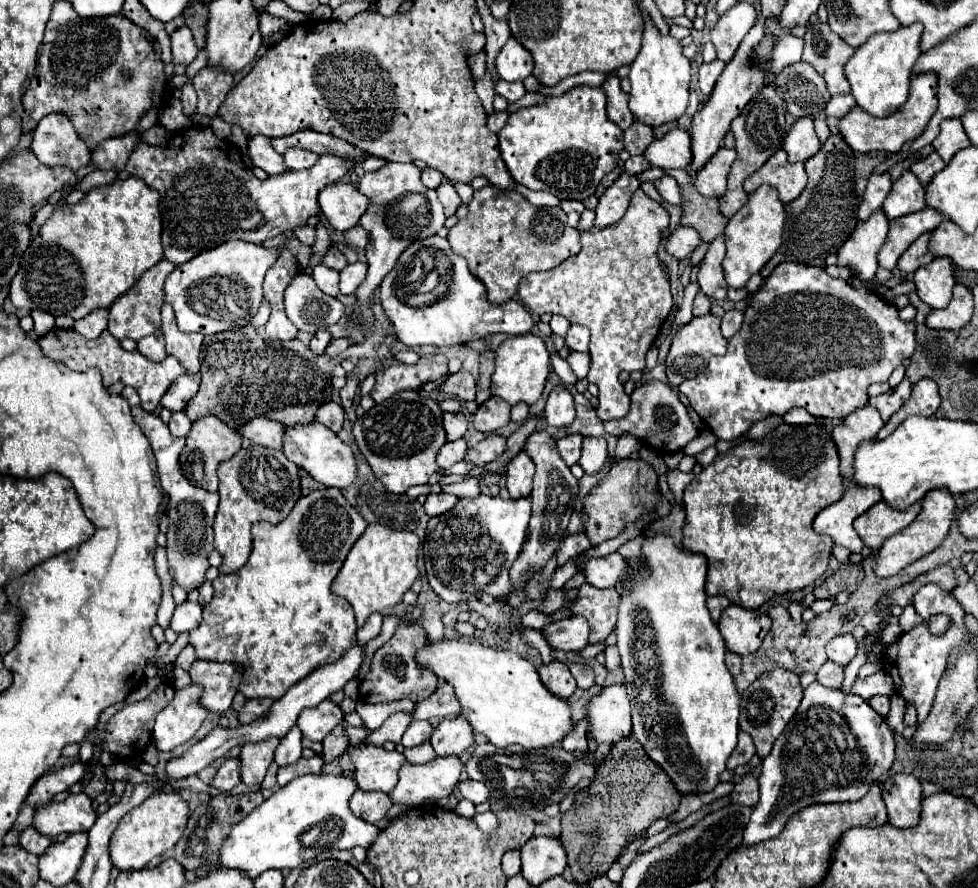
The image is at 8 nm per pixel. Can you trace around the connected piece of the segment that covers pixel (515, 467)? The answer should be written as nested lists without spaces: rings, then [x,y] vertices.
[[[524,452],[516,454],[514,460],[508,466],[506,472],[506,480],[508,480],[508,492],[510,498],[526,498],[530,496],[532,490],[532,476],[534,476],[534,466],[532,466],[532,458]]]

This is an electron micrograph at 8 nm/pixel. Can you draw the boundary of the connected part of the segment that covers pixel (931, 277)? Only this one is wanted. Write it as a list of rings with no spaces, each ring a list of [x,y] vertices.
[[[934,258],[928,266],[918,268],[914,272],[914,284],[916,284],[916,294],[928,306],[932,308],[948,306],[952,298],[952,288],[956,284],[952,260]]]

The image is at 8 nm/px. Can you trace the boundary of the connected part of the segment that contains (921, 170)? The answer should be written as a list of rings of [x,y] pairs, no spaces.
[[[932,152],[928,158],[916,162],[916,164],[912,166],[912,172],[914,172],[914,176],[920,180],[922,186],[928,186],[928,182],[934,178],[934,174],[938,174],[940,170],[944,170],[944,166],[946,166],[946,164],[942,162],[942,158],[940,158],[936,152]]]

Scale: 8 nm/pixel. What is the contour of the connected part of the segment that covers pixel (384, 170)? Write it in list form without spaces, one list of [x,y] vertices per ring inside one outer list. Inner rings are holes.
[[[388,162],[376,172],[368,172],[358,182],[358,190],[370,198],[368,210],[360,218],[360,226],[368,232],[368,246],[366,246],[366,264],[368,264],[368,276],[356,290],[356,304],[350,316],[350,322],[346,324],[348,340],[354,344],[360,344],[374,326],[374,292],[382,284],[384,276],[396,266],[396,260],[400,254],[416,240],[422,240],[426,236],[434,236],[444,226],[444,212],[440,206],[440,200],[436,198],[436,192],[422,186],[420,180],[420,168],[414,164],[402,164],[402,162]]]

